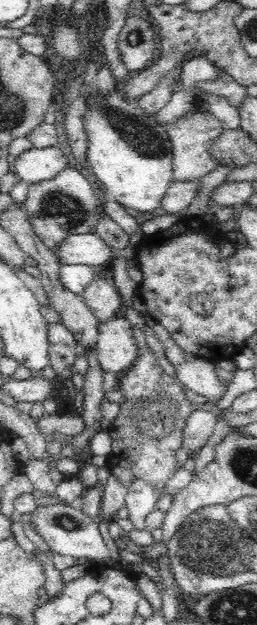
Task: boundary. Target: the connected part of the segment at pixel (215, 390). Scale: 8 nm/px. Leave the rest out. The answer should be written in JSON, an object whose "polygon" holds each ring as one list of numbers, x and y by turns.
{"polygon":[[147,318,147,324,153,329,164,347,166,359,175,366,176,379,179,383,188,390,207,397,208,402,220,401,228,390,228,386,218,378,215,363,209,363,204,358,184,351,184,348,176,344,172,335,156,319]]}

